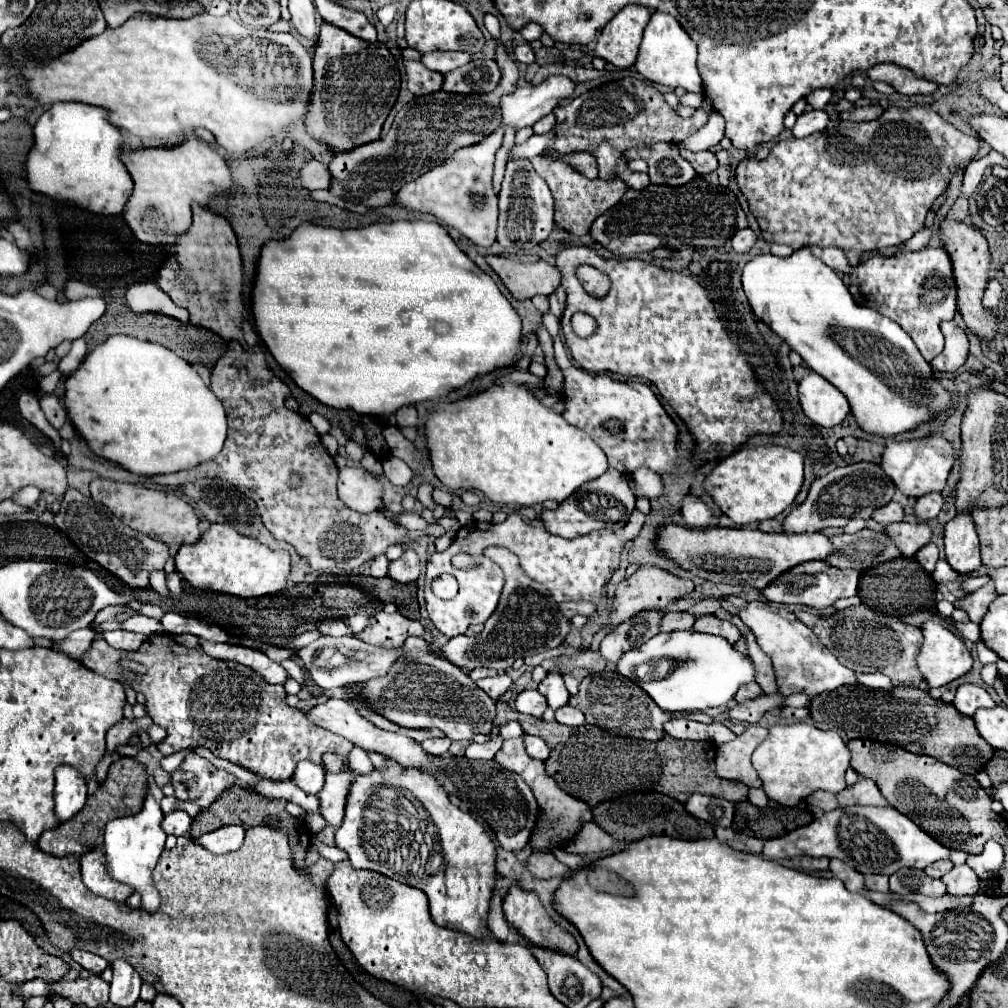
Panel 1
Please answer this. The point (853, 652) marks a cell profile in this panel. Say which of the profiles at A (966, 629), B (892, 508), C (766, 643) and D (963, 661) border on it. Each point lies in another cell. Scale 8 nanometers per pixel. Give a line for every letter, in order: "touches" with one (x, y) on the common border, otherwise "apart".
A: apart
B: apart
C: touches (823, 644)
D: touches (918, 654)

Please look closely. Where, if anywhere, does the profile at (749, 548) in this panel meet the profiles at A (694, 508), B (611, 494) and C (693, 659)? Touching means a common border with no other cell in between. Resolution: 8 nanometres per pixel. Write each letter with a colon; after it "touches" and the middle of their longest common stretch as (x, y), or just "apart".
A: touches (695, 528)
B: apart
C: apart

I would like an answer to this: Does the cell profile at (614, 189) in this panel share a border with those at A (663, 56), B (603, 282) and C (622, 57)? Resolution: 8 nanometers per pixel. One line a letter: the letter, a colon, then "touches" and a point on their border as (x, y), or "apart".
A: apart
B: apart
C: apart

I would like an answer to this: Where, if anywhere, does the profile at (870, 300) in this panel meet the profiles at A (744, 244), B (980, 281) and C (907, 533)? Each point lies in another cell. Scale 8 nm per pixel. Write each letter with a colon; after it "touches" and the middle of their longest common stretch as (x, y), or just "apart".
A: apart
B: touches (952, 275)
C: apart

